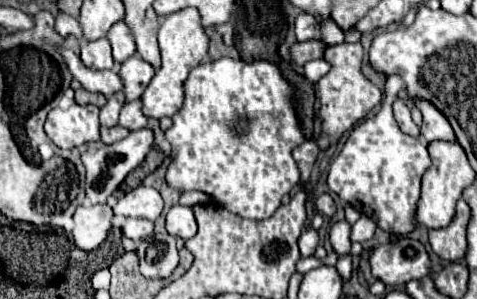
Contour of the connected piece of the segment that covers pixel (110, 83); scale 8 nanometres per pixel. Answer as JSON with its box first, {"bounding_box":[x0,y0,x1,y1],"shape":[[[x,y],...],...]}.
{"bounding_box":[54,44,122,98],"shape":[[[54,44],[54,48],[64,56],[70,74],[74,76],[74,80],[78,80],[82,84],[84,90],[104,94],[106,98],[112,96],[114,92],[122,90],[122,80],[114,70],[102,70],[102,72],[100,70],[90,70],[82,64],[80,56],[76,56],[72,50],[68,50],[64,46],[56,46],[56,44]]]}

